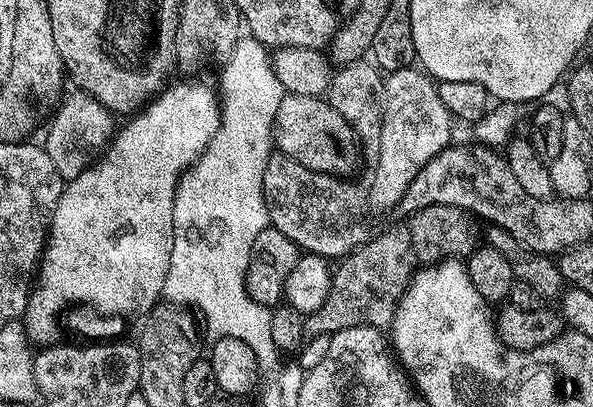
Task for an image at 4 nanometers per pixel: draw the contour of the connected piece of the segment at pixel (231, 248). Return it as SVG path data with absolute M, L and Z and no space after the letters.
M240 36L239 42L233 47L231 58L222 62L221 69L223 78L217 84L221 94L219 129L203 153L183 170L175 187L173 255L169 259L169 275L165 279L163 297L173 303L196 305L207 320L207 329L212 338L232 337L241 339L241 343L249 343L260 366L267 367L281 357L281 350L273 343L269 328L271 309L247 297L245 271L249 267L249 251L253 251L253 239L257 239L257 235L261 235L261 231L269 225L263 198L263 176L265 163L273 152L271 128L277 107L281 107L281 99L285 94L281 79L277 79L271 66L268 46L261 44L256 37Z

